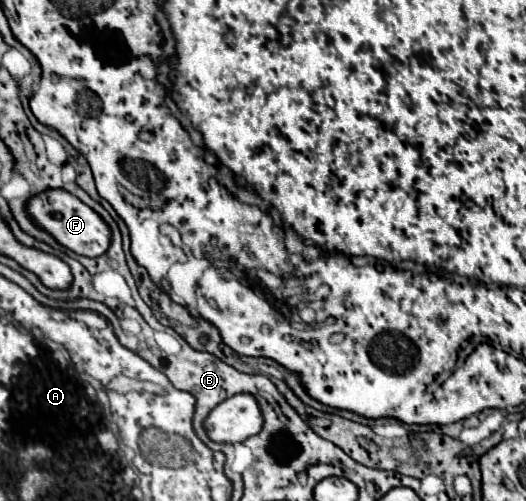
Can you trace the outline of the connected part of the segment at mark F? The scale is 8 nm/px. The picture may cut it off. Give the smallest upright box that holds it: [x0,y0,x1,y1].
[28,189,112,257]

